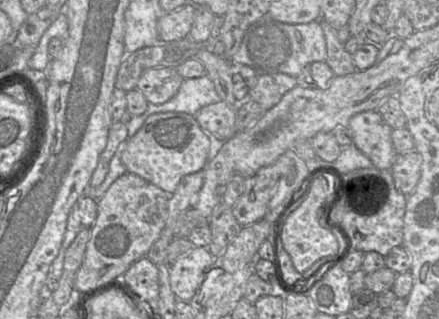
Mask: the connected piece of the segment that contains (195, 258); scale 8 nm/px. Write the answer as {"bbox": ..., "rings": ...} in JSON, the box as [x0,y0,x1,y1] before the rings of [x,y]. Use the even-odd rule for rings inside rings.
{"bbox":[169,247,214,302],"rings":[[[193,247],[169,265],[169,282],[177,300],[189,302],[197,292],[214,257],[206,247]]]}

